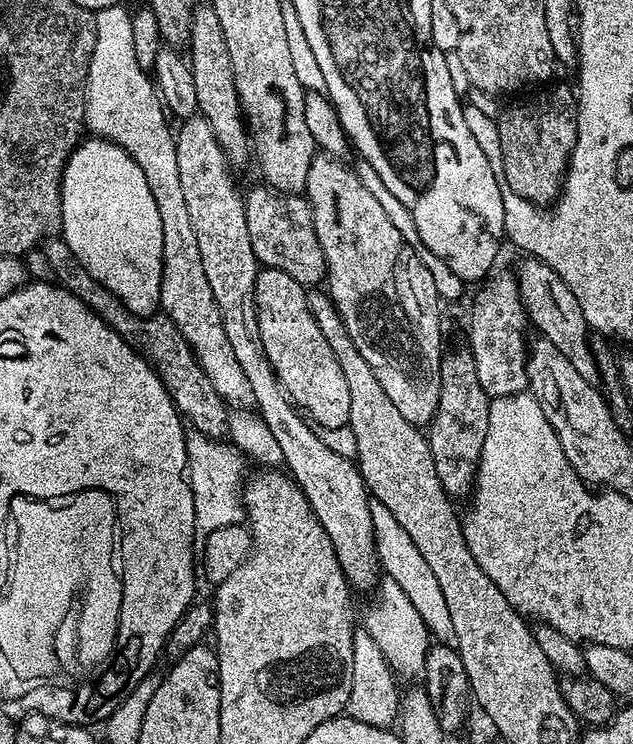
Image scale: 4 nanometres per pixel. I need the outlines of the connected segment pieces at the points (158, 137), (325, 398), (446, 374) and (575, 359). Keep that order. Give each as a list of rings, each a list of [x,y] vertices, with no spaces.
[[[120,2],[95,13],[94,54],[90,54],[88,82],[84,89],[84,123],[93,137],[111,140],[124,148],[142,168],[142,174],[146,174],[150,194],[154,194],[158,214],[162,214],[164,269],[160,308],[163,315],[168,316],[174,326],[178,326],[182,338],[190,342],[202,370],[206,370],[206,378],[214,382],[214,390],[218,390],[225,403],[238,410],[248,410],[254,404],[254,390],[250,388],[246,374],[242,374],[238,358],[234,358],[234,349],[226,339],[226,326],[221,322],[218,302],[214,302],[210,282],[206,282],[206,270],[202,270],[198,238],[194,238],[194,226],[190,223],[178,174],[176,137],[173,129],[168,129],[169,117],[153,77],[135,58],[132,15]]]
[[[261,267],[256,274],[254,298],[258,314],[258,334],[262,338],[266,358],[270,358],[270,366],[276,372],[280,385],[287,392],[288,399],[313,425],[321,428],[347,428],[350,418],[350,386],[346,386],[342,366],[338,366],[334,350],[330,350],[322,330],[318,330],[314,314],[310,314],[305,285],[294,282],[294,278],[290,278],[290,274],[282,274],[282,270]]]
[[[461,346],[457,352],[449,351],[440,361],[440,377],[442,390],[438,398],[438,410],[431,424],[427,425],[426,435],[430,454],[434,458],[434,470],[438,470],[438,478],[449,496],[467,497],[474,487],[476,471],[482,458],[482,446],[488,437],[490,426],[490,397],[482,390],[482,382],[478,382],[478,370],[474,366],[474,358],[467,347]]]
[[[524,258],[520,264],[520,272],[518,271],[518,279],[531,327],[540,328],[539,335],[554,342],[554,346],[558,346],[558,350],[566,354],[570,366],[574,366],[574,370],[578,370],[578,374],[582,374],[586,382],[599,385],[600,368],[596,365],[596,356],[592,353],[591,342],[588,341],[590,329],[582,314],[582,306],[578,306],[578,298],[570,294],[566,282],[562,282],[562,278],[558,278],[558,274],[550,266],[546,266],[546,262],[535,258]]]

